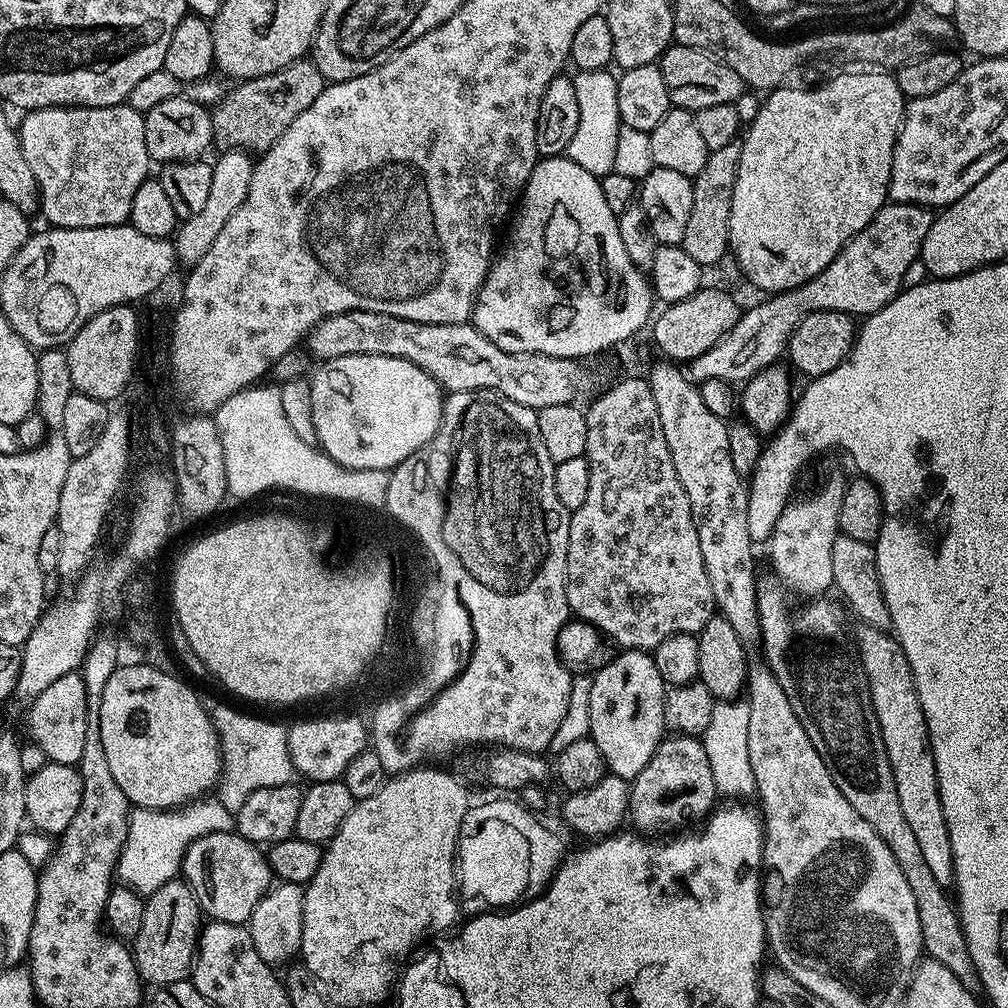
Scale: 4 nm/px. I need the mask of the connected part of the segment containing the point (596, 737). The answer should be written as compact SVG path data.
M629 648L613 655L608 663L592 676L590 686L590 730L589 737L602 750L605 769L611 775L620 776L624 780L632 781L638 774L642 774L642 766L650 762L656 748L666 735L664 726L664 693L666 685L662 674L658 674L658 666L654 658L647 651Z

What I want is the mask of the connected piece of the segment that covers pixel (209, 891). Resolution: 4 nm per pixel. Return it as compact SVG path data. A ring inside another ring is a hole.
M235 830L211 832L194 841L184 851L182 879L194 890L205 917L242 925L247 925L254 914L254 906L262 902L274 884L267 855Z

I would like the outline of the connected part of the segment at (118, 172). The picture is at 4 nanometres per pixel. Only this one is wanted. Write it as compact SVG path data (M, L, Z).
M127 102L114 106L102 106L101 108L82 108L79 106L61 106L51 104L48 108L33 108L23 113L24 121L18 124L18 135L22 154L26 154L26 162L30 162L30 170L34 170L36 188L40 192L38 201L39 211L44 211L47 223L53 228L93 228L94 226L114 226L125 223L130 214L130 202L134 194L138 194L138 186L149 179L148 164L150 157L146 150L146 134L144 133L144 113L134 110Z

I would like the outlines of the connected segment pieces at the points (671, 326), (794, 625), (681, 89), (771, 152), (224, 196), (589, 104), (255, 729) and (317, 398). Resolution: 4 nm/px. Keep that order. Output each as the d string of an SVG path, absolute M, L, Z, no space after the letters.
M701 287L700 291L690 294L690 298L682 298L682 302L674 302L659 309L660 317L658 312L650 324L650 340L659 355L660 352L664 355L661 357L672 362L691 362L698 358L698 354L706 354L706 350L710 350L710 346L714 346L714 342L723 338L740 320L742 308L736 305L735 298L720 288L708 287Z
M774 574L767 575L761 575L756 582L756 619L760 621L759 647L764 648L764 663L774 674L778 686L782 686L786 698L790 698L790 706L794 706L802 730L806 730L814 750L818 750L818 758L826 762L834 786L838 786L846 802L878 830L878 838L890 846L890 854L894 854L898 866L902 866L902 874L906 874L906 883L918 906L924 952L942 962L965 986L979 989L980 979L970 958L970 948L966 946L960 913L945 888L938 886L902 815L898 786L894 786L894 770L890 770L890 758L886 758L886 742L882 742L868 679L860 665L850 628L848 632L844 625L845 609L835 599L812 598L801 603L804 605L797 612L792 612L788 601L790 593L784 583Z
M678 43L669 45L661 56L658 67L663 81L666 82L669 103L673 107L688 111L736 103L748 88L736 70L731 70L723 61L715 59L711 53Z
M856 70L860 72L844 72L817 88L788 88L781 86L771 89L766 99L761 103L758 110L758 118L747 125L742 136L740 149L742 158L738 162L738 174L732 191L730 202L730 234L728 235L728 247L731 259L736 259L738 267L744 271L744 276L756 288L761 288L764 294L775 294L778 292L790 292L794 288L802 287L807 280L814 278L842 250L842 246L858 230L872 221L874 214L889 199L888 183L890 182L890 166L894 158L894 146L896 145L896 133L900 130L900 123L904 120L904 105L906 98L902 90L898 90L898 82L895 75L888 70Z
M224 150L219 155L220 157L212 164L210 195L206 197L204 209L183 221L174 233L176 258L184 266L194 265L206 255L206 250L214 246L214 238L218 238L222 226L226 226L230 214L234 214L234 210L238 210L238 206L246 202L246 190L250 188L250 178L254 167L253 157L244 150Z
M601 70L599 72L577 71L572 76L574 82L574 94L578 94L578 130L574 133L574 138L570 142L566 155L582 170L590 170L590 174L595 176L605 176L612 172L614 166L614 149L618 146L618 134L621 130L620 115L618 114L618 86L617 77L611 76L611 71Z
M220 704L216 709L213 707L210 715L214 730L220 739L222 768L226 773L219 789L221 792L218 792L219 802L226 806L226 810L234 814L242 810L246 798L250 798L254 790L266 790L266 786L293 783L297 771L290 758L288 728L285 725L263 720L260 716L251 716L248 712L239 712L228 704Z
M354 354L326 360L311 373L310 383L316 444L334 463L350 470L388 472L396 468L430 438L434 438L443 416L446 396L439 382L402 358Z

